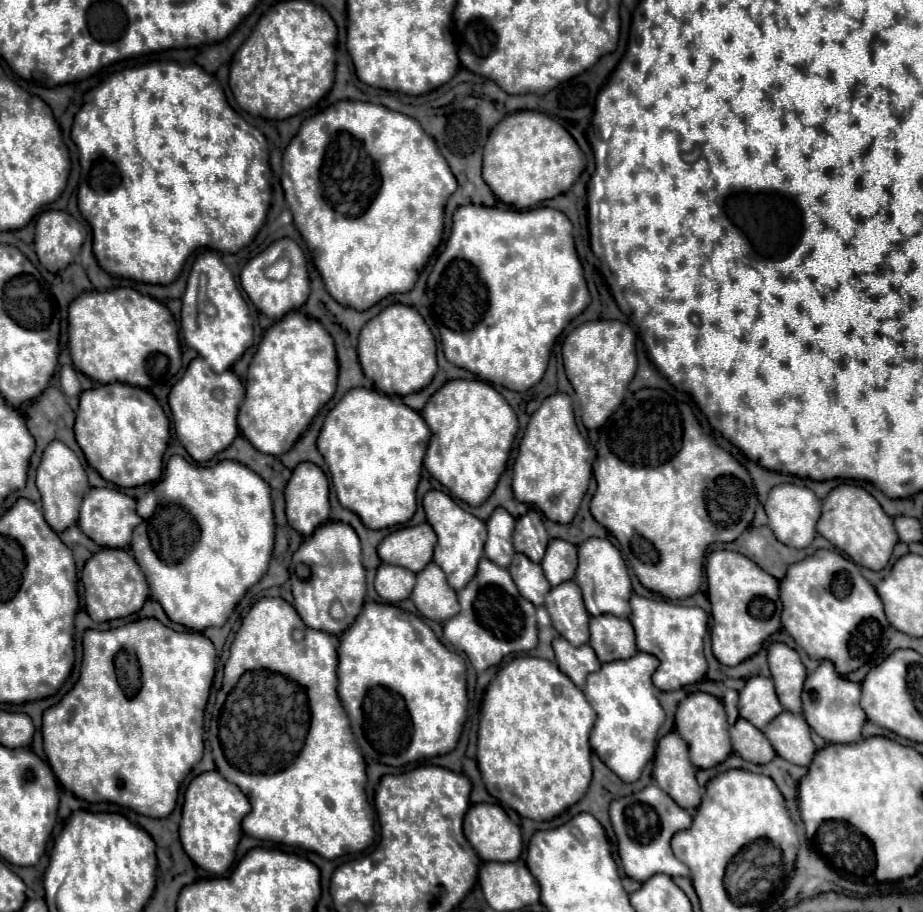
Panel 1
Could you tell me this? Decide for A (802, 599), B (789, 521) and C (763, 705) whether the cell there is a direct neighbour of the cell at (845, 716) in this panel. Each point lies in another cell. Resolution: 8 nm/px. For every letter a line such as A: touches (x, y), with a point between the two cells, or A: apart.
A: touches (833, 664)
B: apart
C: apart

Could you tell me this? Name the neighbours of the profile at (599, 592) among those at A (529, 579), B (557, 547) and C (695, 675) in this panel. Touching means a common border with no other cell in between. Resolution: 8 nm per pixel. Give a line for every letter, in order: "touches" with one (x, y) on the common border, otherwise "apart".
A: apart
B: touches (576, 562)
C: touches (630, 605)

